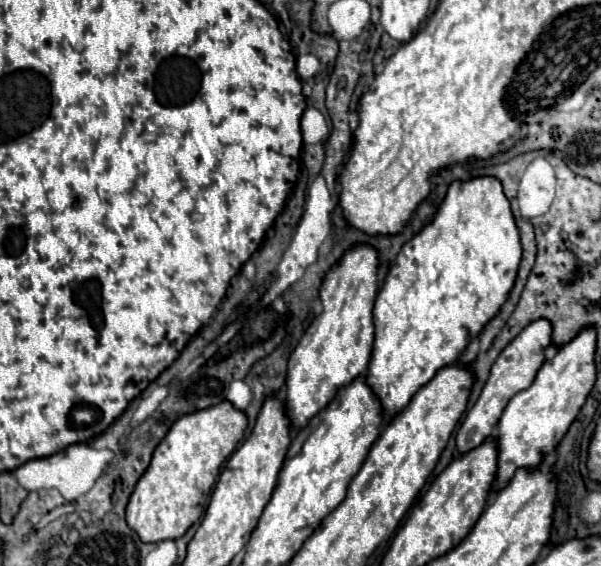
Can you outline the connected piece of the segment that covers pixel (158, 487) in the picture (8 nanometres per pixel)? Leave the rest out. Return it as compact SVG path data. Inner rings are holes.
M221 401L213 407L179 417L153 451L147 471L135 485L127 505L127 523L145 543L179 539L197 523L207 507L223 463L237 449L247 429L247 415Z

